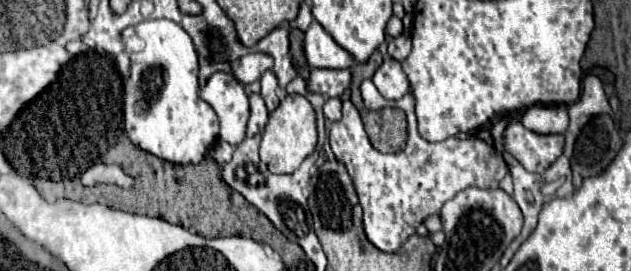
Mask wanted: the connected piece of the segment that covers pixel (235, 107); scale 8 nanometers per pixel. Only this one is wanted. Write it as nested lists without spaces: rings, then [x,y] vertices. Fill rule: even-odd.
[[[215,72],[201,88],[199,96],[211,104],[219,116],[219,138],[231,146],[241,144],[249,120],[249,100],[243,86],[231,74]]]

